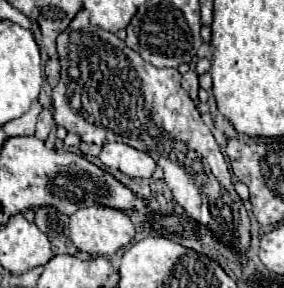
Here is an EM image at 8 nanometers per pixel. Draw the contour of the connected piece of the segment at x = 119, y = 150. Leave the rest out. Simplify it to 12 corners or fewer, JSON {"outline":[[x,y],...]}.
{"outline":[[106,143],[100,161],[130,177],[152,177],[148,153],[124,143]]}

